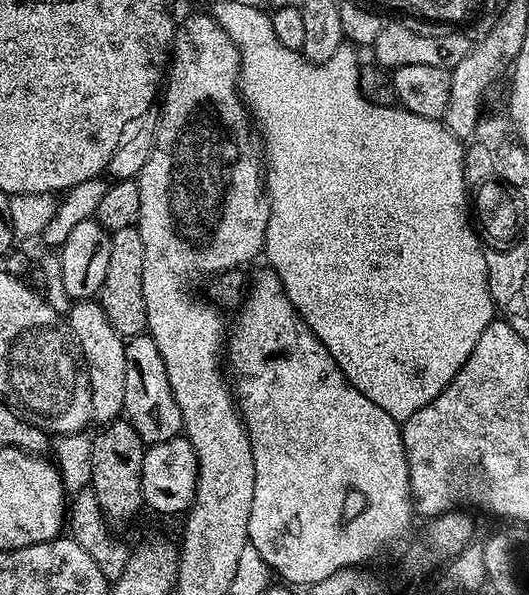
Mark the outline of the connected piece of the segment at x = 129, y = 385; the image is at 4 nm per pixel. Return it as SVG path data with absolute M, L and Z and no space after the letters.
M142 334L132 337L126 343L127 358L125 384L123 385L123 416L146 446L167 442L171 438L182 435L183 425L179 406L175 402L175 394L171 390L171 382L167 382L167 366L163 366L163 354L159 354L159 346L155 346L152 336Z

